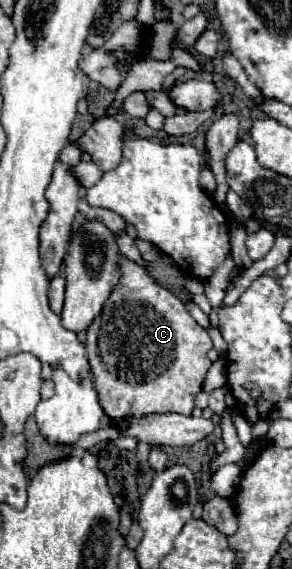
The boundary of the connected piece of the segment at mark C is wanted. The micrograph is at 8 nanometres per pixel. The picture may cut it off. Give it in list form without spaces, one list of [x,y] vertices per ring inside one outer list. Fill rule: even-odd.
[[[119,255],[121,279],[103,305],[101,315],[87,329],[87,355],[93,371],[93,383],[103,411],[109,417],[147,415],[147,413],[181,413],[191,415],[193,399],[201,391],[205,373],[211,365],[207,351],[213,347],[207,331],[187,313],[183,301],[165,287],[157,285],[147,271]]]

